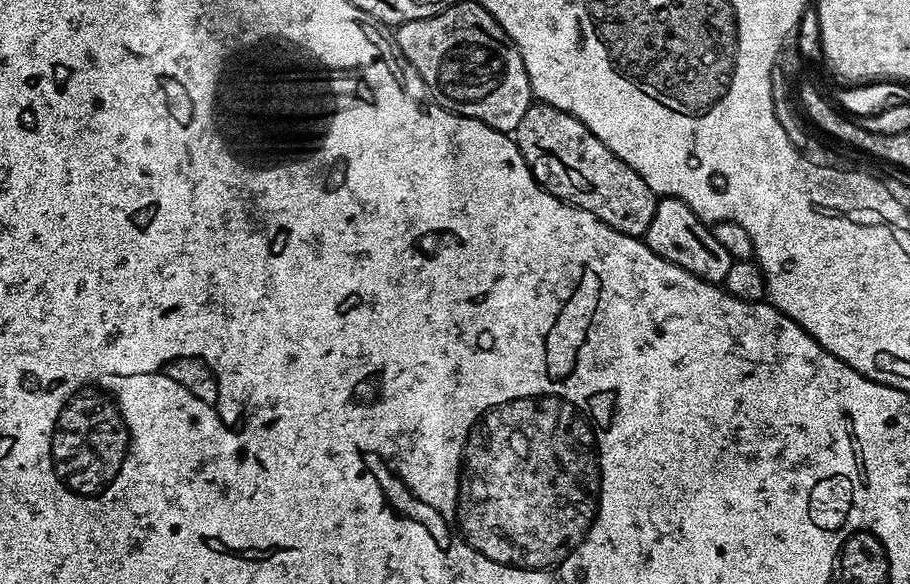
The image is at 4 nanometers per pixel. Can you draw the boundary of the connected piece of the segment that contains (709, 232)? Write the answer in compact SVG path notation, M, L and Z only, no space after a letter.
M673 196L657 199L654 222L642 239L650 250L654 250L654 254L666 258L666 262L674 262L674 266L682 266L682 270L707 280L709 284L723 285L733 262L722 242L718 242L715 231L700 220L686 202Z

